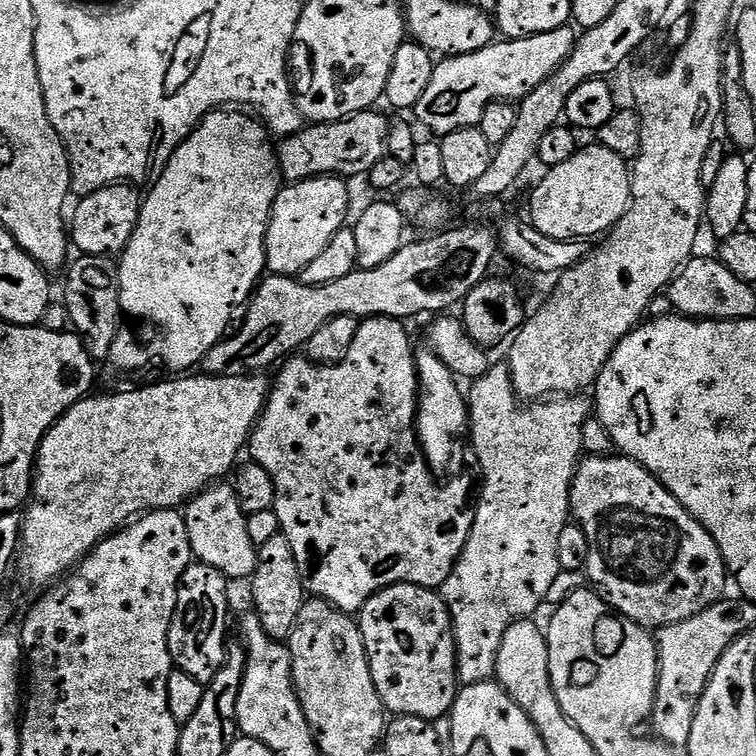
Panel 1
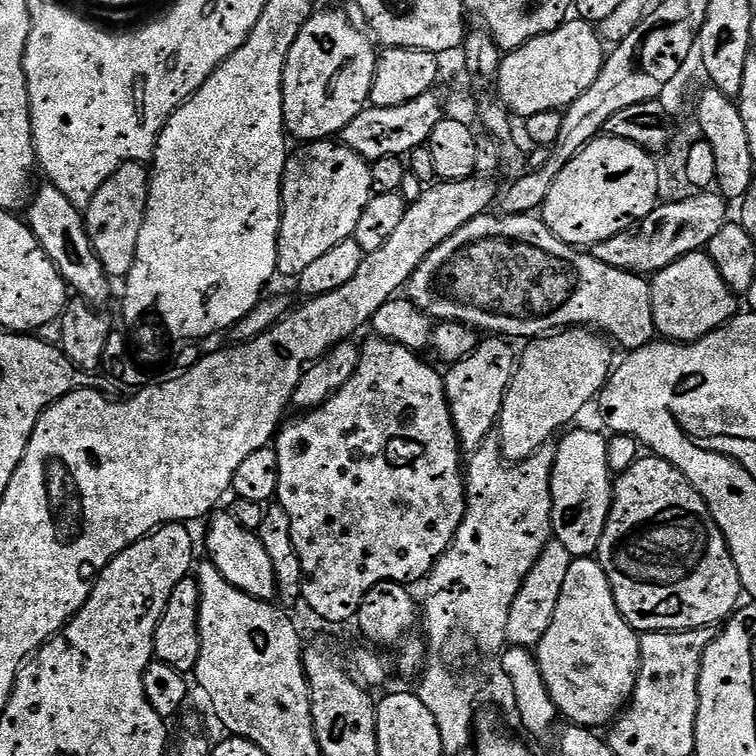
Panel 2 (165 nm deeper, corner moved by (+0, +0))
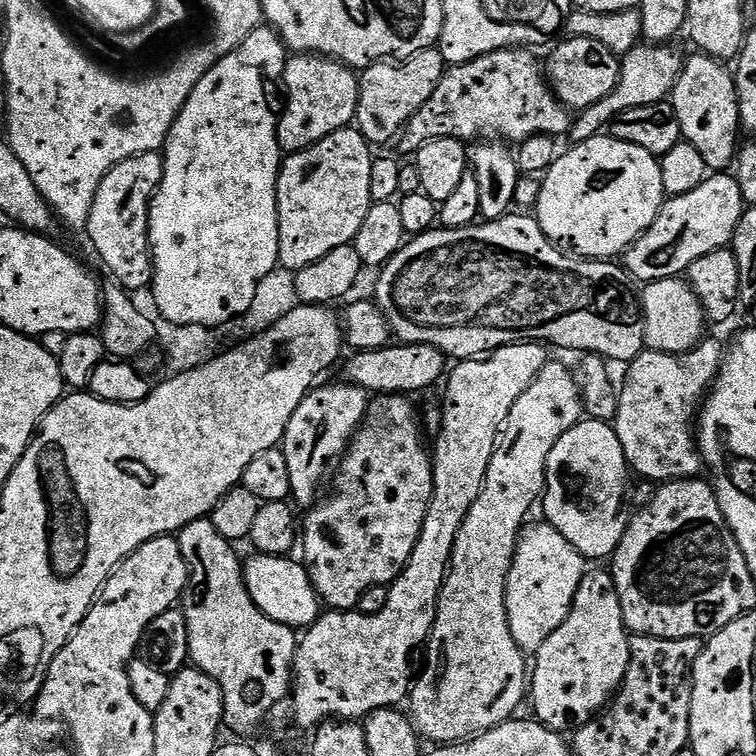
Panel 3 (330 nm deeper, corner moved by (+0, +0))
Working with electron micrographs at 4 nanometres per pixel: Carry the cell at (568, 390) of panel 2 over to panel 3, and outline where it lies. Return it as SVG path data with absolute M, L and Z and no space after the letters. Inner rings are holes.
M549 362L544 365L544 369L538 374L538 378L534 378L531 386L514 402L514 410L510 410L508 420L504 424L504 430L500 433L500 439L492 455L490 470L486 474L486 482L482 486L482 494L478 494L474 506L470 506L470 510L466 514L466 522L462 522L462 530L458 530L458 534L456 535L454 550L452 551L452 562L448 570L448 576L444 579L444 590L440 594L440 604L436 608L436 621L426 641L428 665L425 666L424 673L421 676L419 673L418 679L410 689L410 705L412 704L412 712L410 711L411 719L414 721L421 737L425 741L432 740L428 742L431 742L433 745L455 744L473 736L479 736L480 733L490 730L502 722L513 719L519 713L516 711L519 710L520 703L523 700L525 703L526 693L530 688L530 668L529 665L524 665L526 653L520 649L518 642L514 642L514 638L510 634L510 622L506 618L506 602L504 601L506 598L506 578L508 577L508 571L516 553L516 541L520 539L520 529L524 527L526 521L529 519L528 511L535 504L537 507L538 501L543 497L546 487L544 474L548 471L550 450L554 450L554 442L558 442L558 438L562 438L562 434L566 434L566 430L570 430L575 424L580 423L581 419L582 405L577 377L574 375L572 368L570 370L566 365L555 364L555 362Z

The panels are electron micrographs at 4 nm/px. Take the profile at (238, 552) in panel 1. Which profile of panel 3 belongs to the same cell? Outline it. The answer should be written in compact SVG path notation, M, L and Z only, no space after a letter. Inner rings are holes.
M252 554L242 564L244 581L254 606L258 606L258 610L262 610L266 618L293 630L305 630L321 616L322 601L316 595L316 587L308 577L307 568L299 559L292 559L288 556Z

